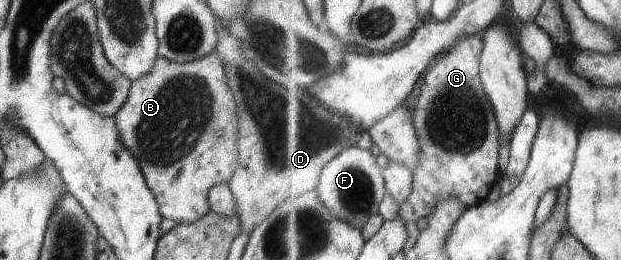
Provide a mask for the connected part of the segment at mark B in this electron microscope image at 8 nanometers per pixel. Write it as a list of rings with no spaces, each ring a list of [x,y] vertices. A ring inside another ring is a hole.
[[[214,51],[197,61],[176,64],[158,57],[153,71],[130,86],[125,104],[113,117],[120,144],[133,156],[147,188],[160,203],[160,214],[177,223],[193,223],[209,210],[208,191],[218,183],[227,183],[235,173],[237,161],[238,119],[236,105],[226,86],[223,64]]]

